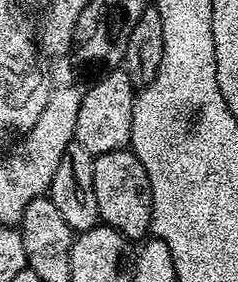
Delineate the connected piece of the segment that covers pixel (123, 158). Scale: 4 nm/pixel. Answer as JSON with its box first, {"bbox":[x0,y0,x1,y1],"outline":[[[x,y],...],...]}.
{"bbox":[93,149,153,240],"outline":[[[132,149],[96,155],[93,160],[93,183],[95,204],[99,204],[99,219],[104,225],[119,231],[127,240],[141,240],[150,233],[153,225],[151,180],[147,180],[147,168],[143,168]]]}

